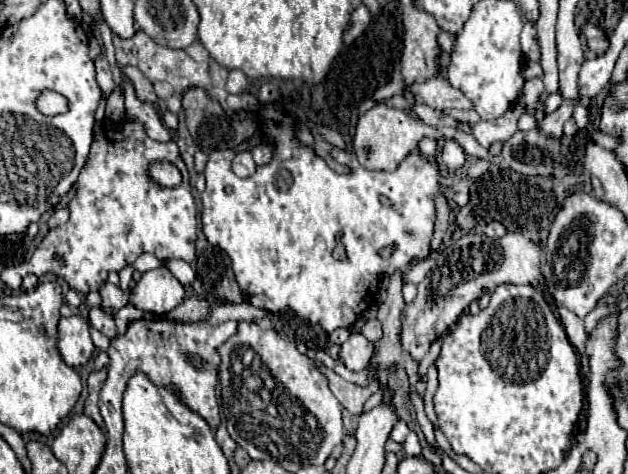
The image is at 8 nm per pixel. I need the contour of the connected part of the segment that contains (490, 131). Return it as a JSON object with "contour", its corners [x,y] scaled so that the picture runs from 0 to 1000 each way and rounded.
{"contour":[[[822,217],[818,226],[812,226],[812,234],[806,234],[806,243],[799,243],[799,251],[787,251],[787,255],[764,255],[752,268],[755,293],[771,310],[780,314],[783,302],[790,297],[806,297],[822,281],[822,259],[825,247],[831,243],[831,222]]]}

